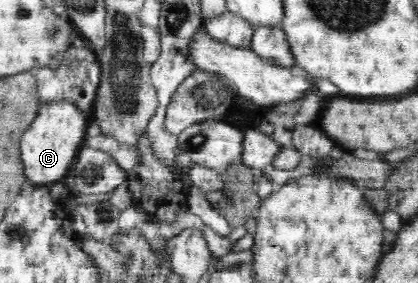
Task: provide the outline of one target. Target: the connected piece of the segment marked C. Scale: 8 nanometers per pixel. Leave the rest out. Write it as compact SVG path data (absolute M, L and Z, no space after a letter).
M53 98L41 101L33 123L25 132L24 137L21 137L25 172L35 185L48 188L55 182L69 179L77 155L87 136L86 119L88 116L72 98Z

